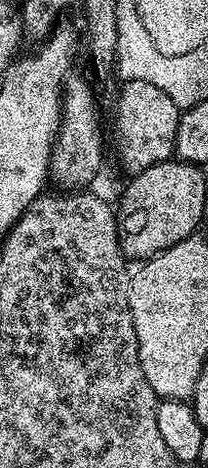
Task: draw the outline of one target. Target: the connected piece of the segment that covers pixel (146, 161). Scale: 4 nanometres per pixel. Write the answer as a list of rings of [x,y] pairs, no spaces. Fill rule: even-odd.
[[[132,80],[123,87],[118,94],[118,111],[114,114],[114,146],[127,175],[133,176],[144,172],[144,168],[152,168],[152,164],[169,162],[175,157],[180,108],[164,88],[148,84],[148,80]]]

